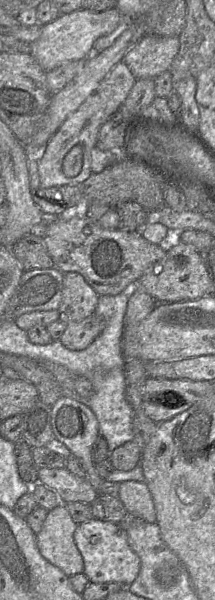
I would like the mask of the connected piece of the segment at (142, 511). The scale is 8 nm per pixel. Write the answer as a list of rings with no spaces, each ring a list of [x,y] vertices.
[[[121,482],[118,498],[132,517],[148,523],[157,523],[154,501],[145,482]]]

